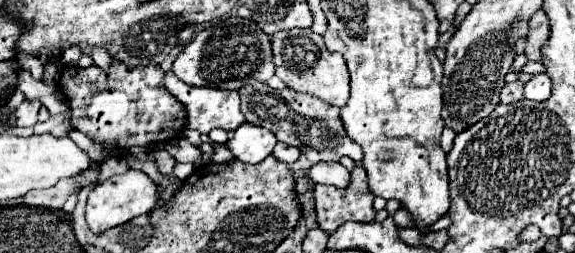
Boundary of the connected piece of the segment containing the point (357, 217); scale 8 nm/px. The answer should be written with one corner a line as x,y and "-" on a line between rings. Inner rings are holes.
362,165
352,169
350,185
340,189
334,185
316,185
314,203
318,227
332,233
346,221
370,223
376,217
372,207
372,191
368,187
368,175

